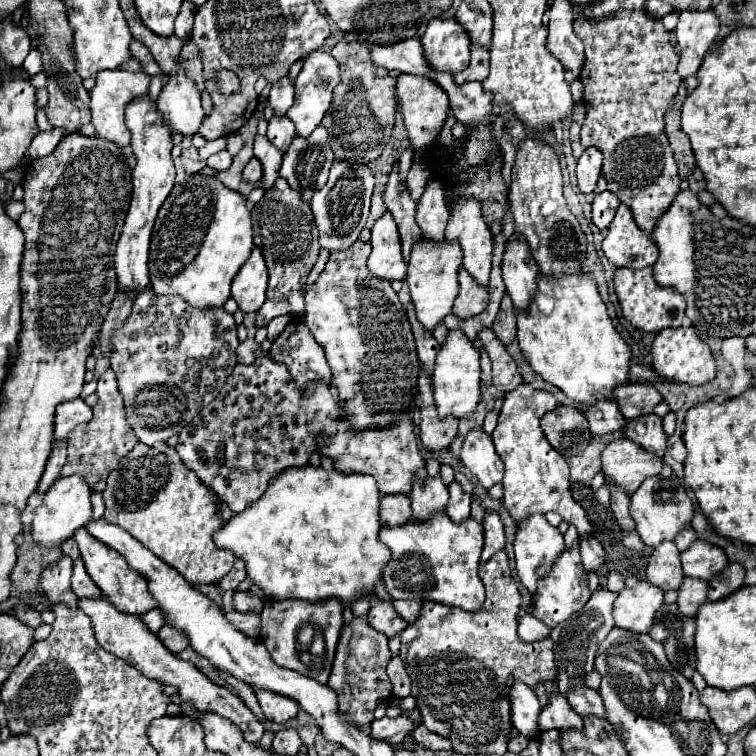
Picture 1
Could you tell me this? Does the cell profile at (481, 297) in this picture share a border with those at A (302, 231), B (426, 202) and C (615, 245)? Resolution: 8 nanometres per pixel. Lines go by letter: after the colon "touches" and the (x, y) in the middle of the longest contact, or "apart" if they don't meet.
A: apart
B: apart
C: apart

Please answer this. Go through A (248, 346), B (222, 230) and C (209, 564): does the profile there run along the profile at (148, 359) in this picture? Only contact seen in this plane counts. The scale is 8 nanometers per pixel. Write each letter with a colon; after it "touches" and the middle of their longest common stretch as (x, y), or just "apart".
A: touches (236, 353)
B: touches (185, 300)
C: touches (152, 443)

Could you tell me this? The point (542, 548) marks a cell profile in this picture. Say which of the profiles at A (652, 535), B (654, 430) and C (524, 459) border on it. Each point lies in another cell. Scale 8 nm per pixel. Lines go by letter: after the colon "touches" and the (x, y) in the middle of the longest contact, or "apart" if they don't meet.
A: apart
B: apart
C: touches (529, 516)

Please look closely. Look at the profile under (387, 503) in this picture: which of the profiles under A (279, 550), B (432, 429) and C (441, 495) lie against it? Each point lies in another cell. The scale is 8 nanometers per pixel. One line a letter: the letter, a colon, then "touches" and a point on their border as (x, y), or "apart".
A: touches (378, 511)
B: apart
C: touches (410, 506)

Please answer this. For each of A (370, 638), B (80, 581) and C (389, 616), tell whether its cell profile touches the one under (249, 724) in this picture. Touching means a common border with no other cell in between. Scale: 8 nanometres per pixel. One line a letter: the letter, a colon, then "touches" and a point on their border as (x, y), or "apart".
A: apart
B: touches (89, 597)
C: apart

